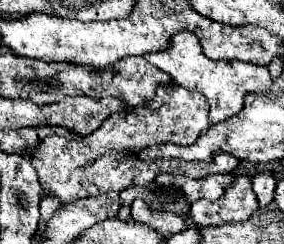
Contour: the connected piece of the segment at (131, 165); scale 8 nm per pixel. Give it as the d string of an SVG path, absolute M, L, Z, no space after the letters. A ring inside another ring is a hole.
M180 85L168 87L168 89L158 89L156 97L140 105L136 109L126 109L120 113L114 113L108 117L94 133L82 137L80 141L76 139L64 139L50 135L40 145L34 149L30 161L34 169L38 171L40 185L42 185L42 195L44 197L56 197L62 203L72 203L86 199L90 195L102 195L112 191L122 191L130 185L150 185L154 177L162 173L170 175L184 175L192 179L202 179L208 177L210 173L236 173L240 161L236 157L230 157L226 153L216 153L212 163L202 163L202 161L138 161L134 157L128 157L126 161L120 159L120 153L138 153L140 149L146 149L150 145L160 145L160 143L176 143L176 145L190 145L200 137L206 129L210 127L208 121L208 103L206 97L196 93L196 91L186 91ZM88 159L94 159L94 165L88 165Z

